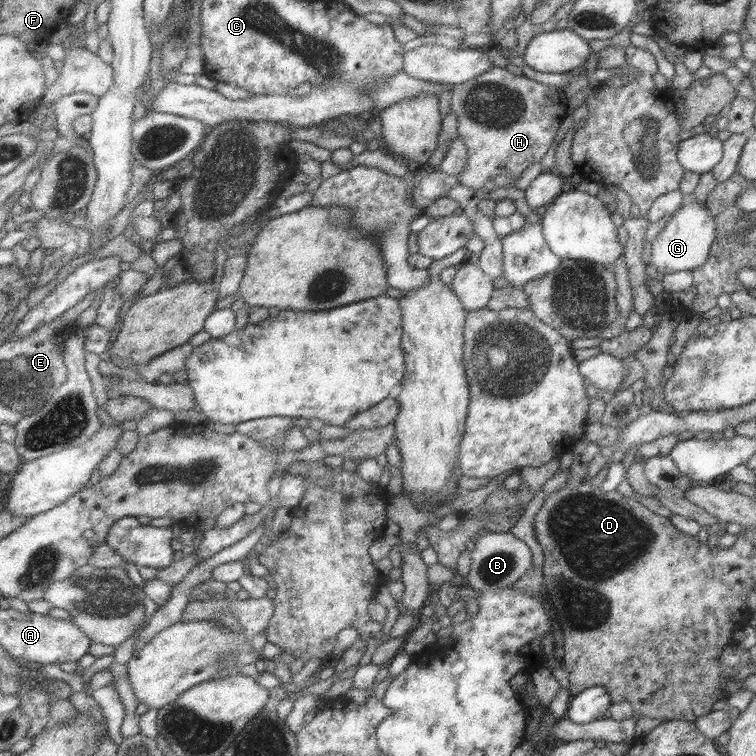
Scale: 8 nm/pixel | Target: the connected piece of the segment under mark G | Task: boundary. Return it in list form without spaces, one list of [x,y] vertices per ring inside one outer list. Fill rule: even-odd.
[[[692,200],[677,212],[674,212],[659,234],[651,242],[651,259],[653,266],[662,275],[680,270],[691,270],[707,261],[711,241],[715,238],[715,220],[703,202]]]

